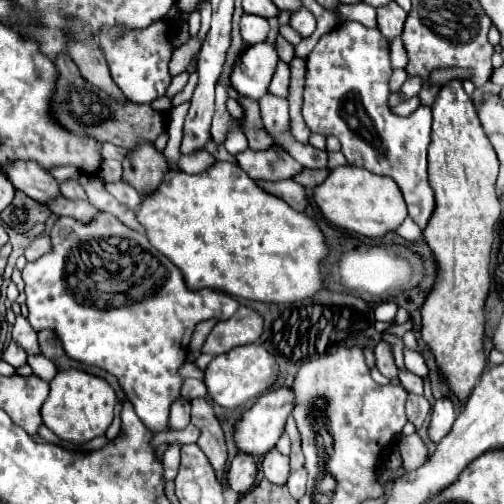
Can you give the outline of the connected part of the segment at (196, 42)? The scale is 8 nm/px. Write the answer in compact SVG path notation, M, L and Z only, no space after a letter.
M190 38L186 44L182 44L180 48L174 50L172 62L170 62L170 74L172 74L172 76L184 72L184 70L190 66L192 58L200 52L200 44L202 44L200 38Z

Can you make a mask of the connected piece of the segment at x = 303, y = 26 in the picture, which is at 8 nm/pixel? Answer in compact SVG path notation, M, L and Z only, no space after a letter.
M300 8L300 12L292 14L290 24L292 24L292 28L296 28L304 38L310 36L310 34L316 30L316 18L314 18L314 14L312 14L308 8Z

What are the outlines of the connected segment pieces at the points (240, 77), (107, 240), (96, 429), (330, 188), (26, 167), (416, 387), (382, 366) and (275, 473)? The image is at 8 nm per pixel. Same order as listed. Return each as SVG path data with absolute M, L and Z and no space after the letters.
M266 42L252 44L238 56L230 74L230 84L240 96L260 98L268 92L276 64L278 54L274 46Z
M100 212L96 220L88 224L72 218L58 218L50 232L50 240L52 250L36 262L26 264L22 270L32 328L36 332L52 330L72 360L114 374L120 388L134 404L138 418L152 434L170 430L170 404L180 396L182 386L178 366L186 360L186 348L194 326L208 318L228 320L238 310L238 300L218 290L188 290L180 270L158 252L144 234L130 230L108 212Z
M72 368L60 370L50 382L50 394L42 406L42 420L62 442L86 444L92 438L104 436L112 422L112 410L116 402L118 398L106 380Z
M356 166L334 168L330 176L314 190L314 200L326 220L330 220L334 226L368 238L380 238L388 232L394 232L408 216L402 192L390 176L378 176Z
M14 162L12 166L4 166L4 172L8 174L14 188L26 192L40 204L48 204L48 200L60 196L60 184L56 178L36 162Z
M404 370L404 372L400 374L400 384L402 384L402 388L404 388L408 394L422 396L422 382L420 382L420 378L414 376L412 372Z
M381 340L374 349L374 356L376 368L382 375L390 380L399 377L400 371L395 365L391 347L388 343Z
M272 448L266 458L264 458L264 464L266 464L266 478L272 482L272 484L284 484L286 482L286 476L288 476L288 456L280 454L276 448Z

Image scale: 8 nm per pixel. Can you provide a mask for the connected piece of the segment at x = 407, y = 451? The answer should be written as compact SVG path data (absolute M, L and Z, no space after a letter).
M414 432L410 436L406 436L400 444L398 444L398 450L402 454L402 460L404 460L404 470L406 472L412 472L416 468L420 468L420 464L424 464L424 460L428 460L428 448L426 448L426 442Z

